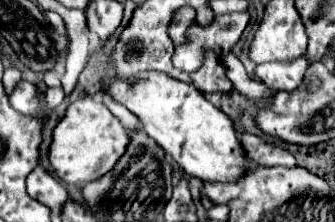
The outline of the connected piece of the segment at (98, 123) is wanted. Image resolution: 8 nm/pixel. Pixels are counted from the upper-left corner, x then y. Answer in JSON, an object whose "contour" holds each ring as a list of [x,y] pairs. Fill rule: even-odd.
{"contour":[[[89,96],[75,100],[67,108],[65,116],[53,128],[51,138],[53,138],[49,146],[51,168],[63,182],[79,188],[107,174],[113,168],[113,164],[121,158],[121,152],[125,152],[125,144],[129,144],[127,130],[121,126],[119,118],[113,116],[105,104]]]}

